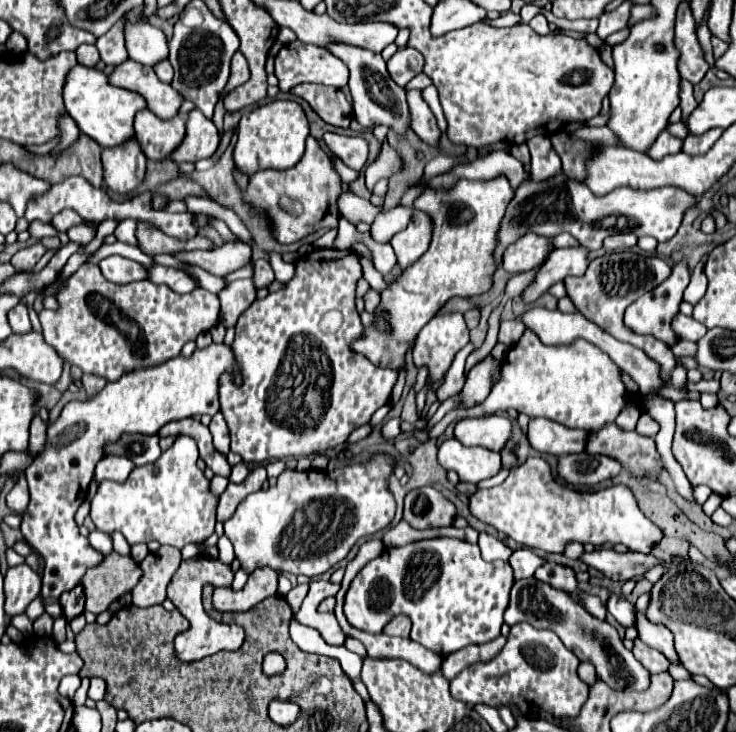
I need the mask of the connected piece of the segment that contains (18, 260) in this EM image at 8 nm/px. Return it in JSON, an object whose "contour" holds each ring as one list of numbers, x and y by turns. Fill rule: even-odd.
{"contour":[[31,245,31,247,25,247,21,251,17,251,13,257,11,257,11,265,17,269,17,271,29,271,35,267,35,263,41,259,41,255,45,253,45,247,43,245]]}

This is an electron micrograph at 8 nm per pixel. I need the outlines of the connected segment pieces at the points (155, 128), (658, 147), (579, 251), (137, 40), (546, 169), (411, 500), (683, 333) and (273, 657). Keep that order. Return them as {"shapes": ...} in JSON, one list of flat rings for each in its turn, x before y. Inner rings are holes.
{"shapes":[[[143,109,135,117,135,137,147,159,163,161,171,157,171,151,179,147,185,137,185,117,163,121,149,109]],[[663,131,663,133,657,137,657,141,651,145,651,149,649,149,647,153,649,153,653,159,661,159,663,155,679,153,679,151,681,151,681,145,683,145,681,139,677,139,677,137,673,137,671,133]],[[585,247,555,249,549,255,549,259,539,267,533,283,525,287,525,291,521,293,521,299,525,303,537,301,539,295,549,291,551,285,565,281,565,277,583,275,587,265,589,265,589,261,587,261,587,249]],[[151,23,143,25,127,25,125,43,129,51,129,59,155,67,163,59,167,59,167,37,161,29,153,27]],[[537,135,527,141,527,147,531,151,531,179,543,181,561,171,559,155,555,153,549,137]],[[419,487,407,493,403,519,415,529,451,527,457,517,455,505,437,487]],[[677,313,673,317,673,329,681,339,687,339,687,341,695,341,701,337,701,333,707,331,699,321,695,321,693,317,687,317,683,313]],[[277,652,267,653,263,659,263,672,267,676,279,675,285,671,286,662,284,658]]]}

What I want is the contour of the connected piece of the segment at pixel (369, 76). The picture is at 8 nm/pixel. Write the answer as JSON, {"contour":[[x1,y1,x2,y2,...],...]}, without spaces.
{"contour":[[331,45,327,47,331,53,335,53,347,67,349,67,349,91,353,97,353,111,355,119,363,127,375,127,375,125,387,125,393,129,399,137,405,137,411,129,411,115,409,105,405,99,405,89,395,85,395,81,389,77,385,69,385,59,379,53,359,49,359,47,347,47,347,45]]}

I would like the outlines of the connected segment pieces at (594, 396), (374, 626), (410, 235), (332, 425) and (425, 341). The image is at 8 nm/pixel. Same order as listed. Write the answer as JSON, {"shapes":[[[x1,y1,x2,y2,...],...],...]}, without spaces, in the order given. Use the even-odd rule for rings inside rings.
{"shapes":[[[525,329,523,337,509,349,509,353,503,359,499,381,493,385,491,393,483,403,471,405,471,407,457,407,445,415,445,425,433,427,429,433,431,437,439,437,449,423,469,417,487,417,495,415,497,411,509,411,515,409,517,413,525,413,529,419,545,417,551,421,557,421,567,427,585,429,589,433,597,433,607,423,615,423,617,415,629,405,639,405,641,413,651,415,659,423,659,433,655,435,657,451,663,459,663,467,669,471,671,481,677,487,677,493,687,499,689,503,695,501,693,497,693,485,685,479,683,469,671,455,671,439,675,431,675,403,671,399,665,399,659,393,649,393,641,397,639,393,629,393,623,379,621,369,603,355,593,343,585,343,583,339,575,339,569,345,545,345,539,341,539,337]],[[439,537,439,539,415,541,401,547,383,549,383,553,377,559,369,561,353,579,345,597,343,611,353,627,367,633,381,633,383,627,395,615,405,613,413,623,409,635,413,641,421,643,423,647,439,655,449,655,467,645,479,645,499,637,503,625,503,613,509,603,511,585,513,585,513,571,507,561,487,563,483,561,477,545,459,539]],[[415,211,415,223,409,223,407,229,403,229,391,239,391,247,395,249,401,271,405,271,407,265,413,265,427,251,429,239,431,239,431,219,427,219,423,211]],[[315,249,295,261,295,277,285,283,283,295,267,295,265,299,257,299,257,301,253,301,253,305,249,309,245,309,241,313,241,317,235,325,235,341,231,345,233,355,235,355,235,363,241,373,241,387,235,383,233,373,223,373,219,379,219,401,221,401,221,413,229,425,229,431,231,431,231,451,239,453,243,457,243,461,261,463,261,461,269,461,269,459,283,459,283,457,297,457,297,455,305,457,311,453,325,453,325,451,345,443,347,437,357,427,365,425,379,407,389,403,391,391,397,383,397,371,389,369,389,367,377,367,365,355,355,353,351,349,351,343,355,343,357,339,363,339,363,333,365,333,365,327,363,327,359,313,355,309,355,287,361,277,363,277,363,267,361,267,361,255,357,251,353,251,353,249,343,249,343,251,341,249],[333,311,341,315,341,321,337,325,331,325,325,321,327,313,333,313]],[[461,313,433,317,417,335,413,361,417,367,429,367,429,379,441,381,455,353,469,343,469,329]]]}

